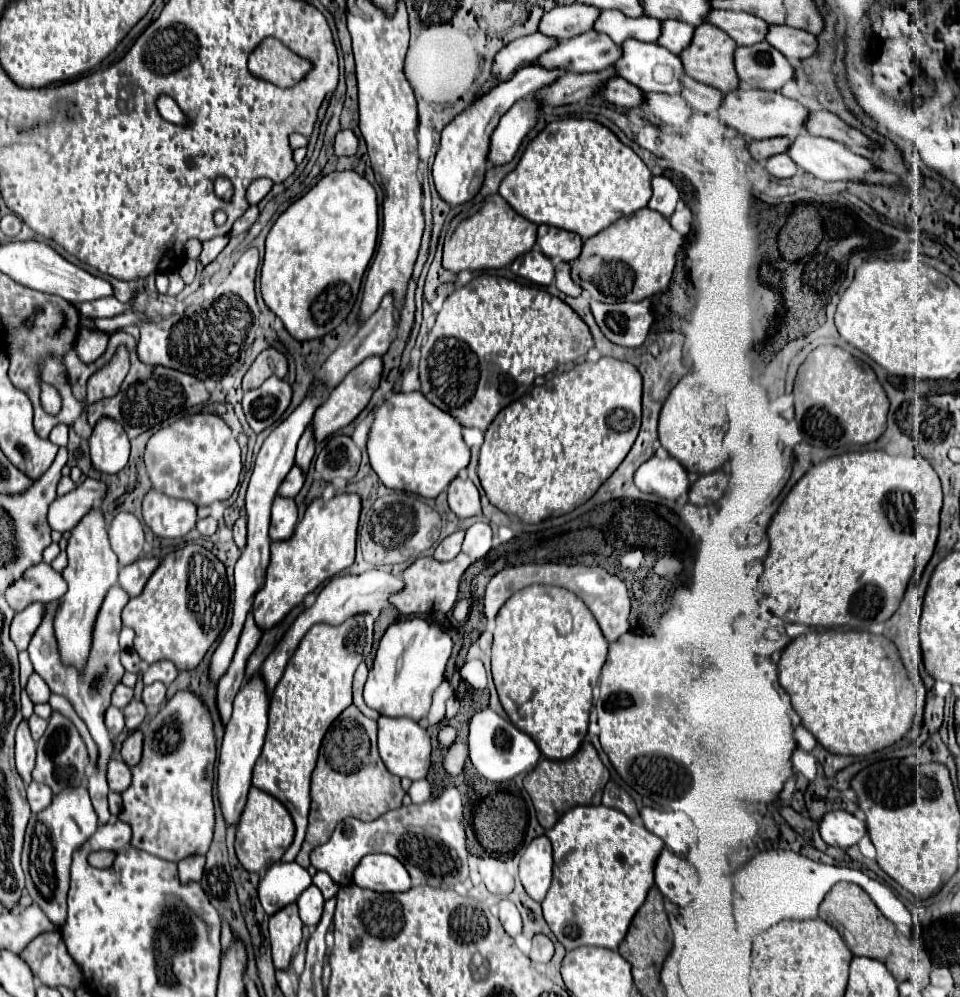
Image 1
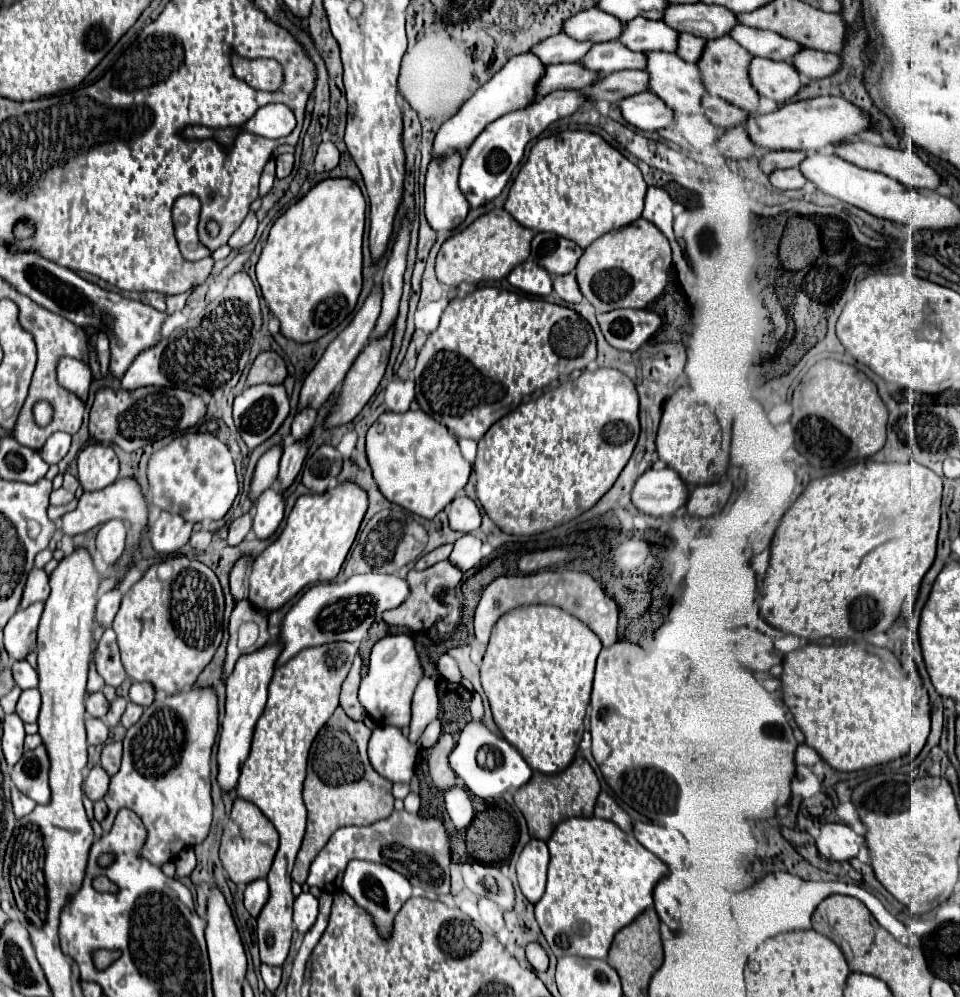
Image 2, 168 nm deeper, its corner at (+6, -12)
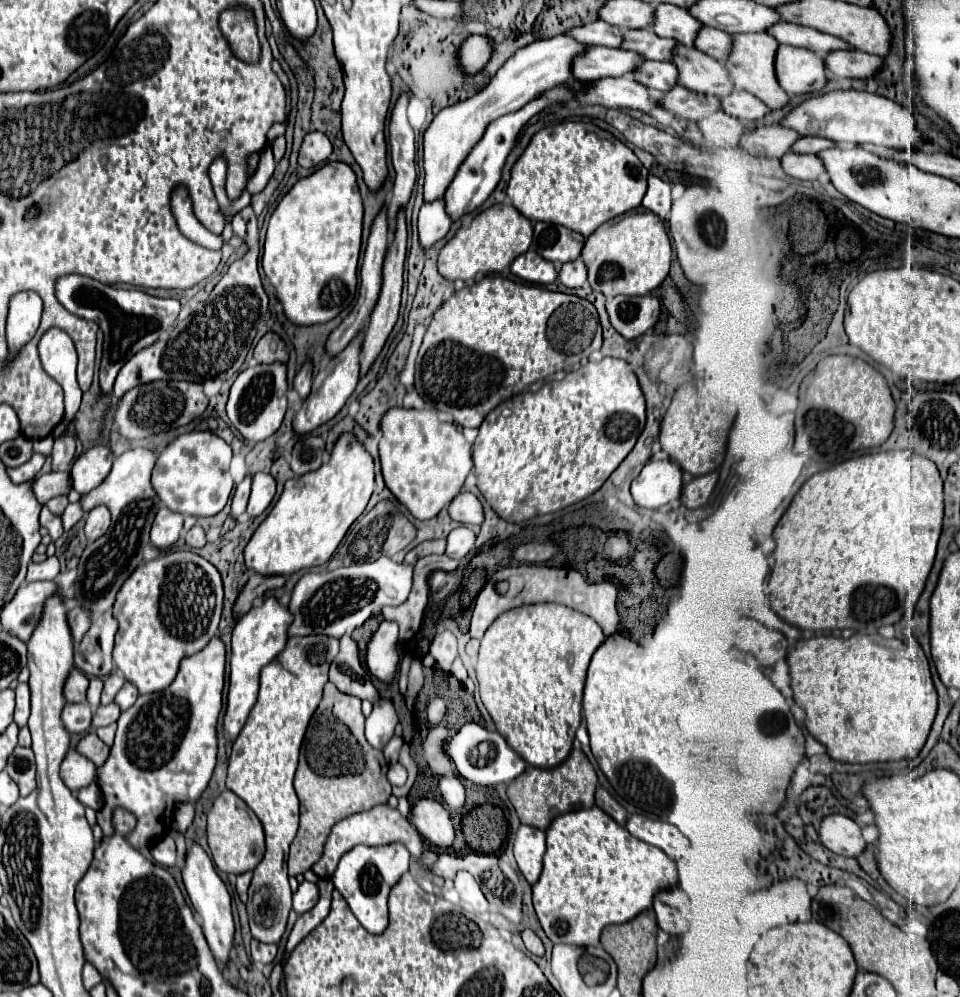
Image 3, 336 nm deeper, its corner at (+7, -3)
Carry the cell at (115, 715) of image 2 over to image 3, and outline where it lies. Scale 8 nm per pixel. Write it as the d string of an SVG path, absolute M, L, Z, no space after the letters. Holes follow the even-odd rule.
M113 669L105 679L103 679L103 693L101 693L101 705L109 705L115 697L115 691L119 691L119 687L123 687L125 679L119 675L117 669Z

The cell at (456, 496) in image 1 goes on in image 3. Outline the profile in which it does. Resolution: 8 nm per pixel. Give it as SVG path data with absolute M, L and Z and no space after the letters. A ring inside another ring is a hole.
M459 493L449 505L449 515L453 521L459 521L463 525L481 525L483 523L481 501L473 493Z

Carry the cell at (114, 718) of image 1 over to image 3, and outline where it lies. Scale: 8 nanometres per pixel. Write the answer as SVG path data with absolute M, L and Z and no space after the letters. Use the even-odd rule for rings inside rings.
M67 703L63 707L63 723L71 733L87 733L91 729L91 707L87 703Z

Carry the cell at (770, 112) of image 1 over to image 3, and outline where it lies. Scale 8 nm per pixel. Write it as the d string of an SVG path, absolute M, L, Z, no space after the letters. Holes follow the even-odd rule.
M833 91L821 97L803 101L783 121L783 127L795 127L801 135L823 135L835 143L865 143L877 147L891 147L899 151L919 149L925 139L917 129L917 121L911 109L895 103L887 97L867 91Z

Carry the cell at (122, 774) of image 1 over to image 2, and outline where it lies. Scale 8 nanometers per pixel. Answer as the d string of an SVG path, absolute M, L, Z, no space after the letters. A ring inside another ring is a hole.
M94 766L90 770L90 776L88 776L86 784L84 784L84 794L88 790L88 798L92 802L96 802L96 800L102 800L106 796L108 786L110 786L110 776L104 772L102 766Z

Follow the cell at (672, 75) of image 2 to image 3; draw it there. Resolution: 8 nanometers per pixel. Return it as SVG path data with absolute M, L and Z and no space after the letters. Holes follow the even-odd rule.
M695 47L687 49L687 55L691 55L691 59L675 59L675 65L679 67L679 85L715 97L725 97L735 91L723 63L703 55L703 51L697 51Z

